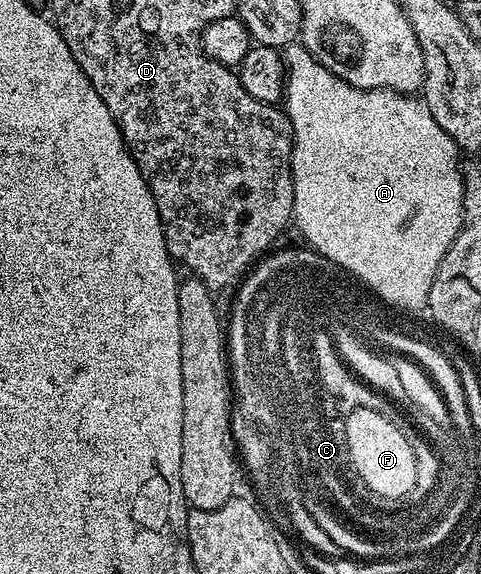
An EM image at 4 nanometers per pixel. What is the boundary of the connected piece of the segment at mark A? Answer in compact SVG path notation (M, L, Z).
M299 40L289 42L282 50L286 81L284 83L283 109L292 125L292 179L294 180L294 226L304 233L304 238L311 249L319 254L332 254L336 262L344 262L344 266L352 266L356 274L364 274L384 298L392 298L392 302L404 302L404 306L416 306L420 298L429 291L429 278L436 269L436 262L446 256L450 244L458 236L460 226L464 222L464 170L460 166L462 151L442 132L438 120L430 112L430 108L419 97L400 94L397 90L363 90L346 84L338 76L334 76L325 66L318 64L310 56L310 52Z

